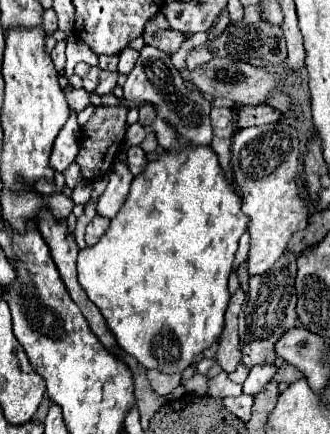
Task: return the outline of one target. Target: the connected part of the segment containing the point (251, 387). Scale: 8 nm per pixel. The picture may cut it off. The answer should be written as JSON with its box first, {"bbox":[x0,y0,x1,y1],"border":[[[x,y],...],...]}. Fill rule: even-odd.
{"bbox":[244,365,276,395],"border":[[[254,365],[250,369],[248,379],[244,381],[244,393],[256,395],[272,379],[274,373],[276,373],[276,367],[274,365]]]}

